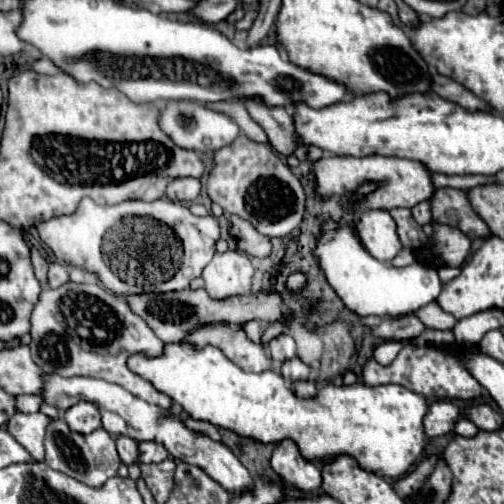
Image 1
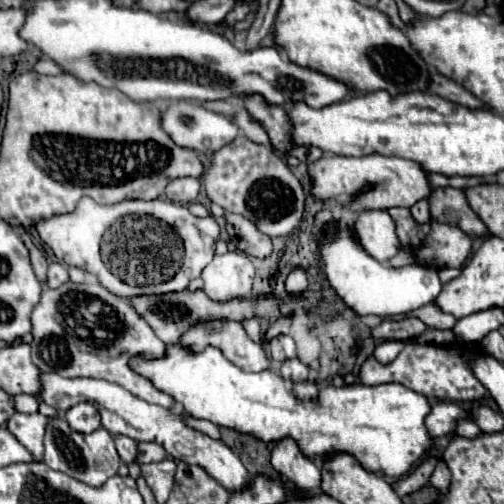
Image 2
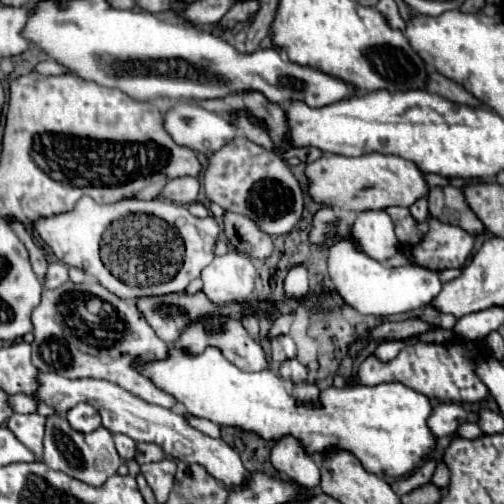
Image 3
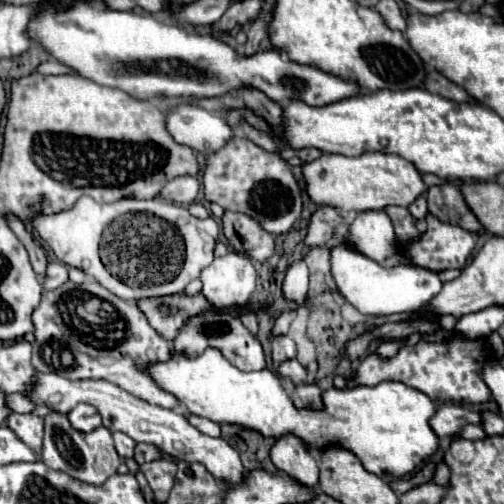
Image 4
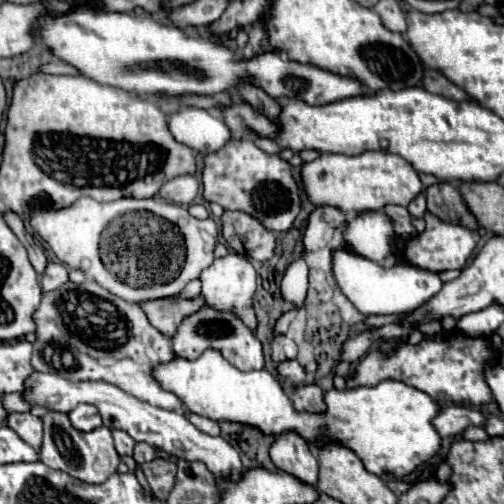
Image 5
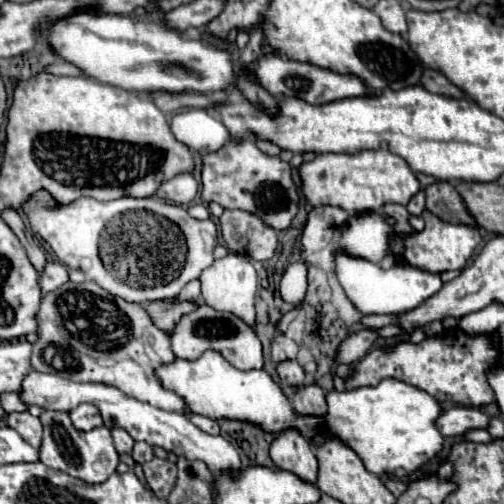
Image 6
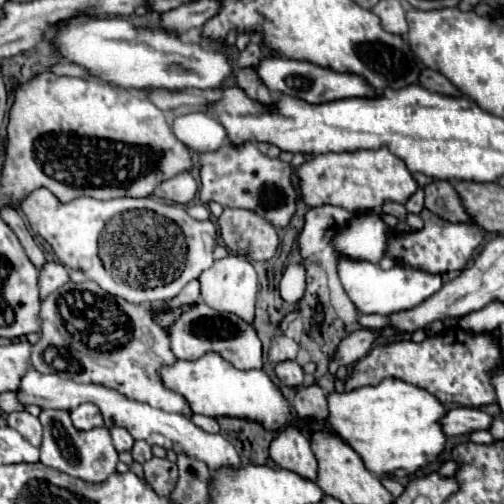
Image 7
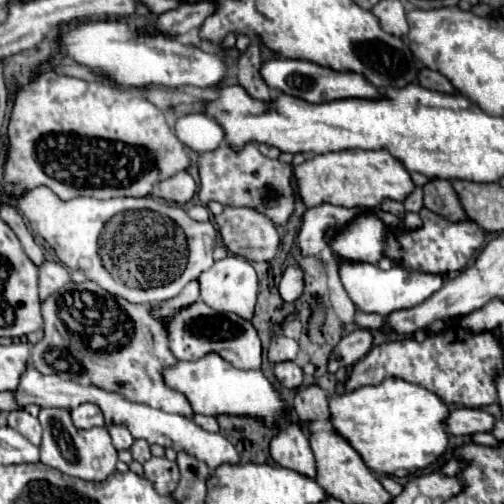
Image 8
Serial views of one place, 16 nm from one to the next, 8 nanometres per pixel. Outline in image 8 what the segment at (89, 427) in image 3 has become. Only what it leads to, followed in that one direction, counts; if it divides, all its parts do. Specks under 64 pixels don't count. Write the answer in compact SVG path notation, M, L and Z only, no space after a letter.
M80 404L72 410L72 422L76 428L88 430L94 426L104 426L104 416L96 404Z

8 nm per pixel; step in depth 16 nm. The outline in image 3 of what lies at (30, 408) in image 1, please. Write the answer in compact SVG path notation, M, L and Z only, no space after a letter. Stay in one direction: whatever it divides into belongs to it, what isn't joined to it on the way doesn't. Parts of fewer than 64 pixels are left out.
M16 394L16 396L10 396L10 400L12 400L12 408L14 408L14 412L30 414L30 412L36 412L36 408L38 408L38 400L32 398L32 396Z

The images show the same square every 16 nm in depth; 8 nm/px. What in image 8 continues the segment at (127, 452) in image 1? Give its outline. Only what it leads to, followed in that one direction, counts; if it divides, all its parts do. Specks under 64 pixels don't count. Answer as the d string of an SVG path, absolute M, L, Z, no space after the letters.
M110 426L108 432L112 436L112 444L114 444L116 450L130 450L132 448L134 438L128 432L128 428L124 428L124 426Z

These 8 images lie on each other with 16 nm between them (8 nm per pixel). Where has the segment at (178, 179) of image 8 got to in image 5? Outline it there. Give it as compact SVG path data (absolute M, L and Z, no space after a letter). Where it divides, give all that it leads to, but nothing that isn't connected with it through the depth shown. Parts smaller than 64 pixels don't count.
M176 176L168 180L168 184L164 184L158 196L176 204L190 204L190 198L196 198L198 188L200 184L194 176Z

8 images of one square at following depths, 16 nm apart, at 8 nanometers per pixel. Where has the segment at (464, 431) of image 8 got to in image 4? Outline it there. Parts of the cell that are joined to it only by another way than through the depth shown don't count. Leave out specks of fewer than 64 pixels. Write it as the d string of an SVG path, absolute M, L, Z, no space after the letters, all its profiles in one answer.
M442 404L436 408L436 416L430 420L432 430L442 436L456 436L464 424L480 424L480 412L468 410L460 404Z

